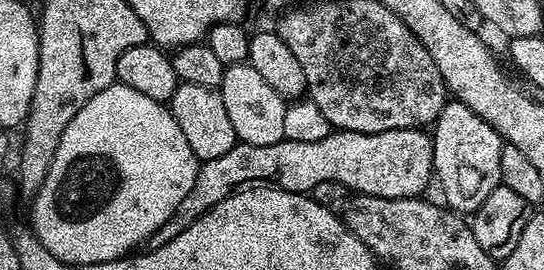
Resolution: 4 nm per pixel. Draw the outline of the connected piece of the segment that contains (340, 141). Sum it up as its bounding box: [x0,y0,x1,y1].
[146,127,434,251]

